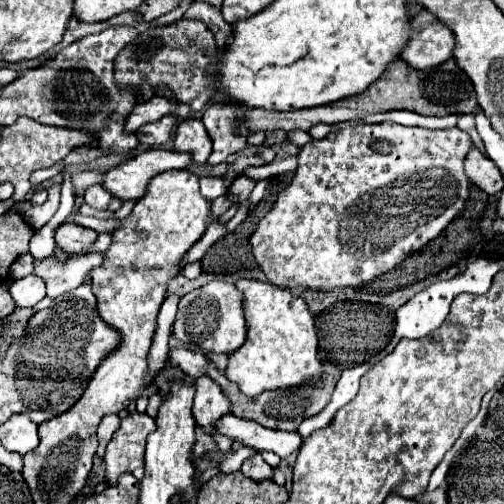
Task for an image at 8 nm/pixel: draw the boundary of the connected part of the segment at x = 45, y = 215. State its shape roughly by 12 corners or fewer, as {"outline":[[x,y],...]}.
{"outline":[[61,185],[49,189],[43,205],[31,207],[23,219],[41,229],[59,209]]}

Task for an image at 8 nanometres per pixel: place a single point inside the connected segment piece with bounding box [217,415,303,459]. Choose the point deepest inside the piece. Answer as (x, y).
(282, 443)

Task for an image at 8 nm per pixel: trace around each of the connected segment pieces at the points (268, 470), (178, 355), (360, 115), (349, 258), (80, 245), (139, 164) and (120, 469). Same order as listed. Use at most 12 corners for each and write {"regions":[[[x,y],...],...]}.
{"regions":[[[261,453],[249,457],[241,471],[255,481],[273,479],[273,467]],[[169,349],[167,363],[189,377],[207,371],[207,357],[189,349]],[[401,59],[349,99],[305,111],[247,109],[257,131],[405,109],[461,115],[477,109],[471,79],[453,59],[413,69]],[[471,137],[307,143],[249,239],[285,289],[361,287],[449,225]],[[73,223],[55,229],[57,247],[85,251],[97,233]],[[151,149],[109,169],[103,187],[121,201],[145,195],[149,179],[187,169],[189,155]],[[147,413],[121,419],[104,455],[105,479],[114,486],[143,465],[155,419]]]}

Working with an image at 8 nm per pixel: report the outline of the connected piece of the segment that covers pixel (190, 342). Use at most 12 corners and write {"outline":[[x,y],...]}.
{"outline":[[213,279],[179,301],[173,335],[233,353],[247,339],[243,295]]}

